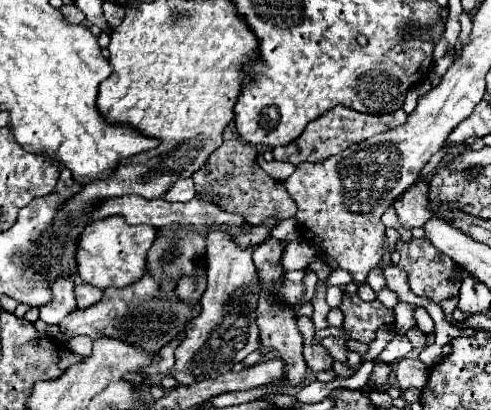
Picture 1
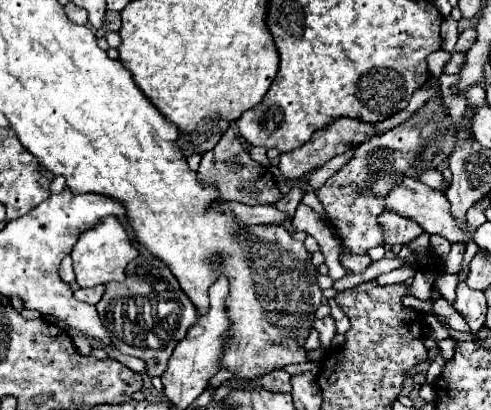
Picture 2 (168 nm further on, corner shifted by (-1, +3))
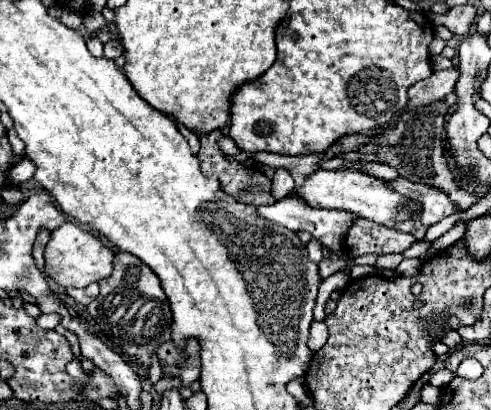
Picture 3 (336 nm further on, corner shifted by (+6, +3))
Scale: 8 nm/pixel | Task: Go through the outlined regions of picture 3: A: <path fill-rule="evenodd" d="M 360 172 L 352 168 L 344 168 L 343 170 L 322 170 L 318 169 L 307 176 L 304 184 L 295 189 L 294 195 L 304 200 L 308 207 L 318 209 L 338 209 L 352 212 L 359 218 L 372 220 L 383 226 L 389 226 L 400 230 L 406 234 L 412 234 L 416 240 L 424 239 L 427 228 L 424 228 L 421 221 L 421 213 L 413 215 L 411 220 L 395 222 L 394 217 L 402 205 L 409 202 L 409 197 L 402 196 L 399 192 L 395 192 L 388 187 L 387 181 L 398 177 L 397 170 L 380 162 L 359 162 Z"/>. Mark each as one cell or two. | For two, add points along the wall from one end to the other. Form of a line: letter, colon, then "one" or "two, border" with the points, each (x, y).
A: two, border (360, 171), (383, 178), (386, 181)

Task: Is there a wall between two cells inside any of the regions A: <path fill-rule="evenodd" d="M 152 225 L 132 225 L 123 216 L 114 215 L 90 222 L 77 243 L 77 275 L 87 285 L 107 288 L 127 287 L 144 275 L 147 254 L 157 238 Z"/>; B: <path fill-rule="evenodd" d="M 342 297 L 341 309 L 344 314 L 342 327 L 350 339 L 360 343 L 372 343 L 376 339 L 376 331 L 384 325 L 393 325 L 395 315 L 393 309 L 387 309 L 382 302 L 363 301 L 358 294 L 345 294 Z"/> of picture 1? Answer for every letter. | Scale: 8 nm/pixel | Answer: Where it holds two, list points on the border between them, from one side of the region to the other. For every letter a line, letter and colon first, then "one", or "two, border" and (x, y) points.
A: one
B: one

